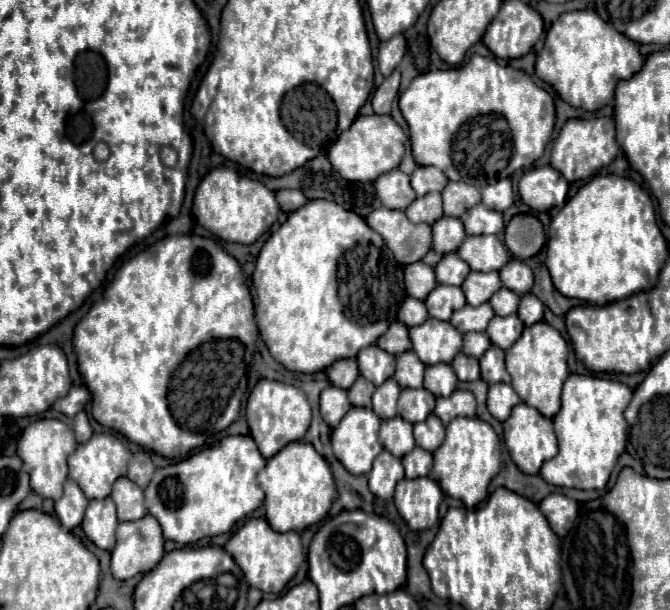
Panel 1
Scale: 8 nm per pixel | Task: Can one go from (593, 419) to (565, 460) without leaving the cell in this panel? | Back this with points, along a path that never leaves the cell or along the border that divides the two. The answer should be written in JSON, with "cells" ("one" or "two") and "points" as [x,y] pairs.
{"cells":"one","points":[[583,419]]}

